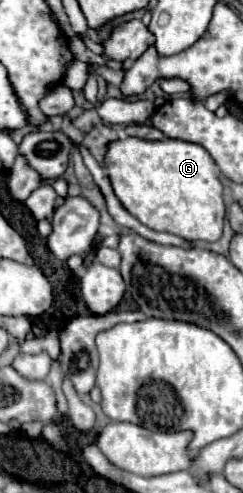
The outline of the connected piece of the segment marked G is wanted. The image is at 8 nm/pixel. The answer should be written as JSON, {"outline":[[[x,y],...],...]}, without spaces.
{"outline":[[[124,137],[108,143],[104,155],[104,167],[108,171],[112,189],[126,211],[130,211],[142,225],[154,231],[176,233],[188,241],[218,241],[222,237],[224,225],[224,201],[222,201],[222,183],[218,179],[218,167],[210,153],[196,143],[180,139],[160,139],[148,141],[140,137]]]}

